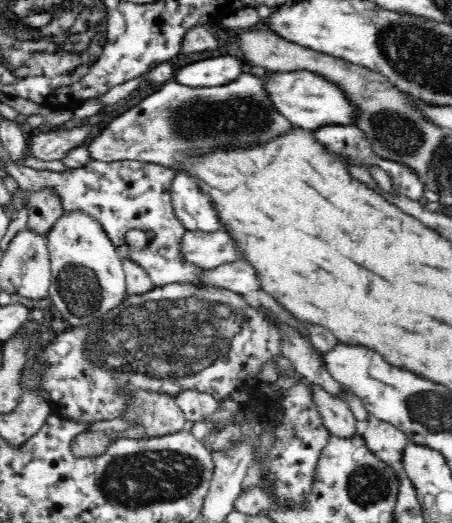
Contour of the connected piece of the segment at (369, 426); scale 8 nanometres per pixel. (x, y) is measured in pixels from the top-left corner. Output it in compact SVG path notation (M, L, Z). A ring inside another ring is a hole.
M372 412L367 414L361 425L361 433L370 449L378 457L390 463L398 472L398 477L401 478L401 472L404 470L401 461L403 448L409 441L406 433L392 423L378 419Z

